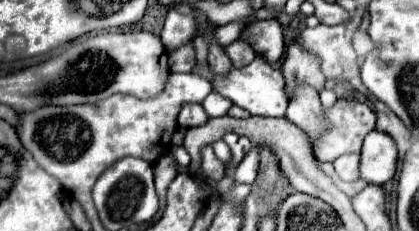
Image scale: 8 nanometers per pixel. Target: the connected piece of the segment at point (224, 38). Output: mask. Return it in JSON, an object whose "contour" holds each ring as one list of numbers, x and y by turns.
{"contour":[[232,21,232,23,228,23,228,25,222,25,222,27,216,27,216,31,214,31,214,41,216,43,232,43,232,41,236,41,238,39,238,35,240,35,240,31,246,27,246,23,244,21]]}

